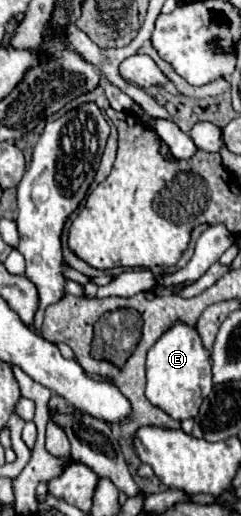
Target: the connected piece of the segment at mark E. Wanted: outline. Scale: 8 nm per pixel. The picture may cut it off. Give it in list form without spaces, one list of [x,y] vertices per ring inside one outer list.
[[[175,320],[175,324],[171,324],[171,328],[167,328],[167,332],[147,352],[147,400],[163,408],[175,420],[187,420],[197,416],[201,402],[211,390],[211,358],[197,328],[183,320]]]

